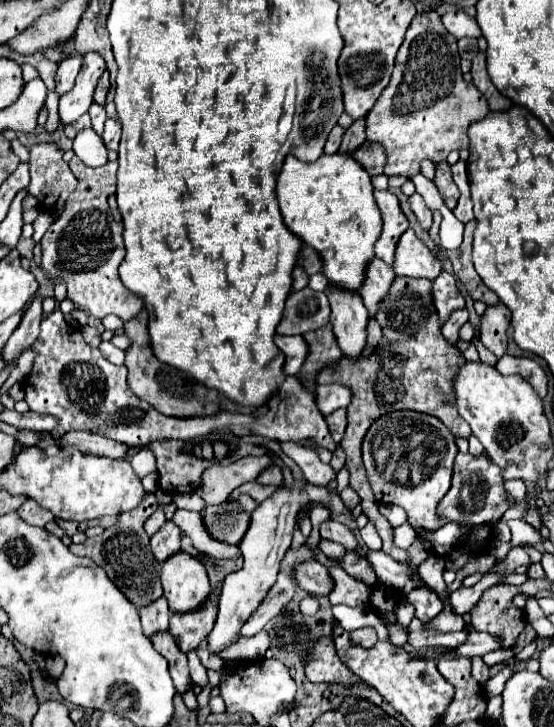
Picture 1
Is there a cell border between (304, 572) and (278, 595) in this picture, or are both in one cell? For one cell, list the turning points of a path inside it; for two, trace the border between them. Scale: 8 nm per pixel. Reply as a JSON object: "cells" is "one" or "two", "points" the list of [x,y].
{"cells":"two","points":[[299,591],[297,588],[297,580],[294,579],[294,567],[299,562],[315,560]]}

